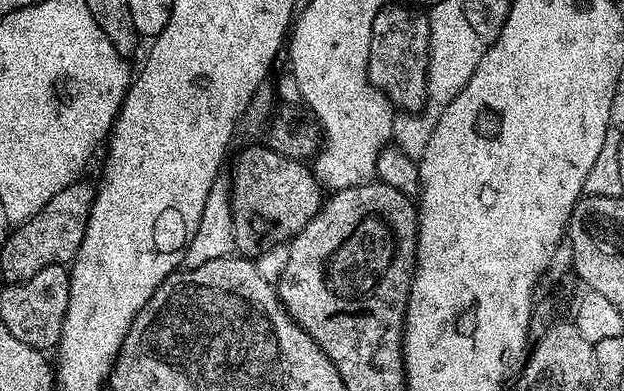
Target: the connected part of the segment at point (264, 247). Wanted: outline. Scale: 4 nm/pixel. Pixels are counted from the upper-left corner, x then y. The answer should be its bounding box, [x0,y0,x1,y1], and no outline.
[231,143,324,259]

